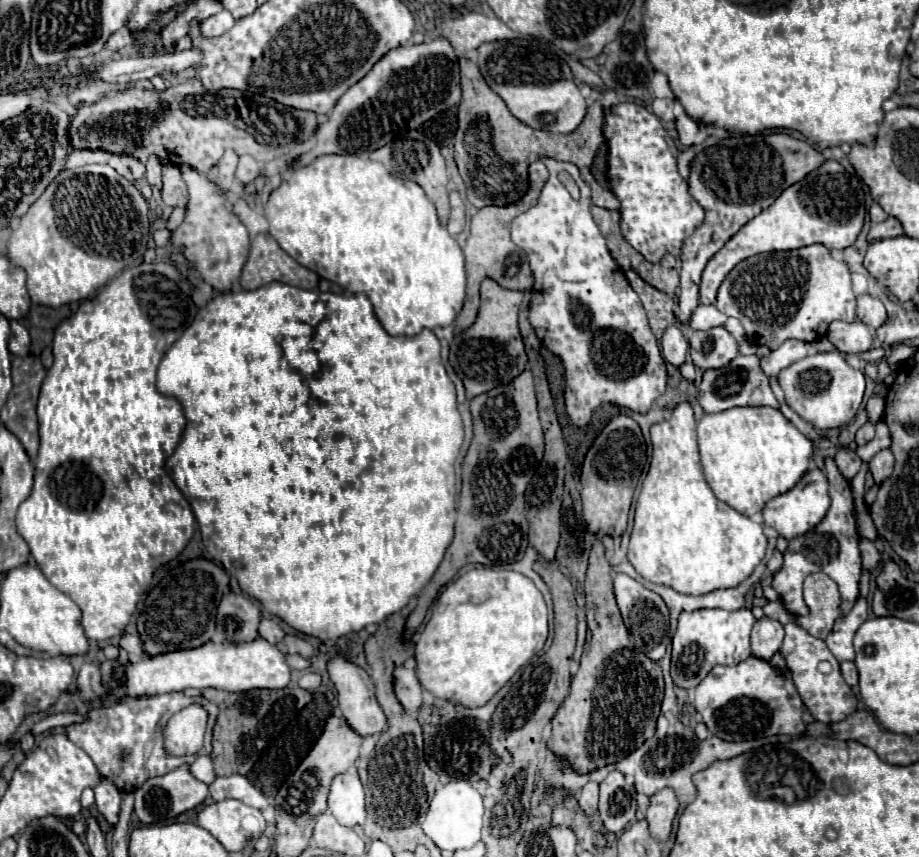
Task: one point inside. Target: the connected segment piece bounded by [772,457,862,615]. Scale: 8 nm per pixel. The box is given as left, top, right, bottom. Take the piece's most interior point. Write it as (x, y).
(832, 546)

